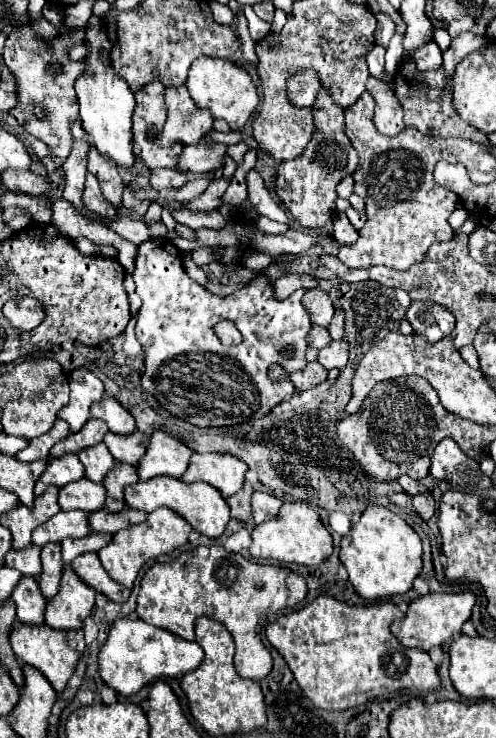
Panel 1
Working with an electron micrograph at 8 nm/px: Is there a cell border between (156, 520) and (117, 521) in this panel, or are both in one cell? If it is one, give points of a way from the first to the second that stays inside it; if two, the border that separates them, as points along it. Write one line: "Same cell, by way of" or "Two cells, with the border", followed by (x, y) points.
Two cells, with the border (112, 534), (117, 534), (117, 531), (125, 530), (125, 527), (135, 526), (137, 525), (137, 523), (144, 523), (145, 519), (147, 519), (148, 514)

